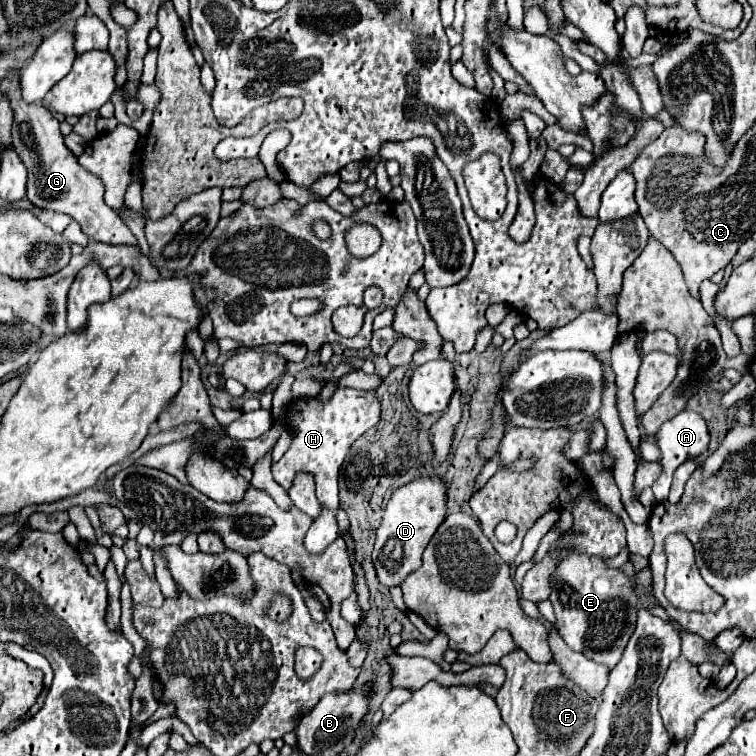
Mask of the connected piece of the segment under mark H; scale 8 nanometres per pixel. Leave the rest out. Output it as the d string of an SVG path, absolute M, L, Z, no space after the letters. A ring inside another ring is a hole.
M337 389L327 403L321 403L317 397L307 397L307 399L295 399L293 403L287 405L287 409L289 409L289 421L293 425L293 443L289 451L281 457L281 461L273 465L273 477L283 489L289 489L295 473L309 471L315 475L316 496L323 510L307 531L303 547L311 555L321 555L339 536L336 520L339 511L339 489L337 489L339 469L353 441L361 437L367 429L377 425L381 405L377 401L377 395L371 391Z

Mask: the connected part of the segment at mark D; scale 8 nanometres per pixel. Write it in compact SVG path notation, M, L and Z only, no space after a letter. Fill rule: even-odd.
M439 475L417 477L407 485L399 487L391 495L385 507L381 527L377 529L375 549L371 553L377 577L383 585L387 587L401 585L407 573L421 565L421 553L427 547L433 533L437 531L437 527L443 523L445 515L447 515L447 485L445 479Z

